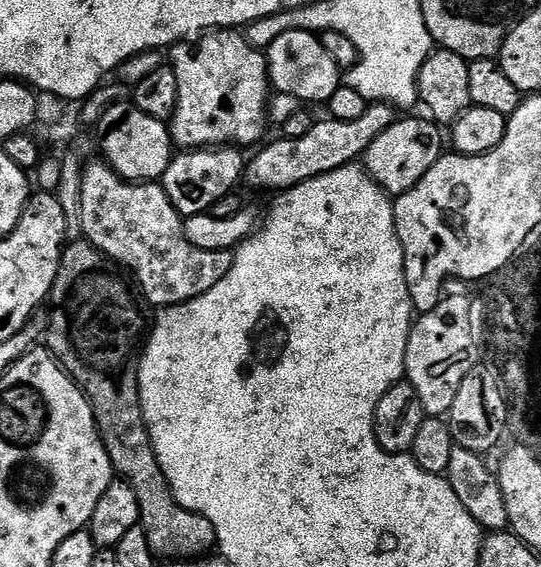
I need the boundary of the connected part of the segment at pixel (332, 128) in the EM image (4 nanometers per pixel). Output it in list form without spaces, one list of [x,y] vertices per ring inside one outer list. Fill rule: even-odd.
[[[371,104],[368,105],[365,116],[360,116],[357,120],[342,122],[328,117],[326,121],[316,121],[315,126],[309,128],[305,136],[296,138],[279,136],[276,137],[276,142],[268,141],[266,145],[259,148],[264,150],[256,149],[254,151],[256,154],[252,158],[250,155],[246,163],[245,182],[255,190],[286,192],[305,180],[316,178],[325,172],[333,172],[342,166],[352,165],[366,155],[369,144],[373,144],[373,140],[377,140],[377,136],[381,136],[385,128],[389,128],[397,121],[397,110],[393,106]]]

